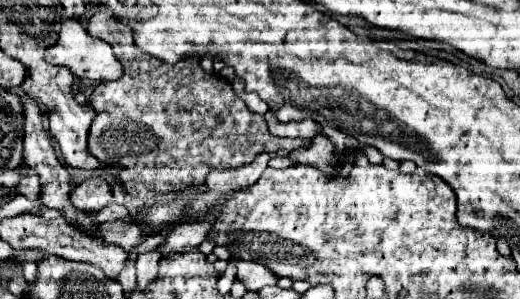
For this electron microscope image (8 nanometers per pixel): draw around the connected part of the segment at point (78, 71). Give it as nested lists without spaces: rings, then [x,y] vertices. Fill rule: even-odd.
[[[63,18],[61,20],[61,32],[59,38],[53,46],[45,48],[45,58],[51,64],[67,66],[77,78],[89,78],[89,80],[117,80],[123,74],[121,62],[115,58],[111,46],[103,40],[91,38],[85,30],[83,24],[77,18]]]

